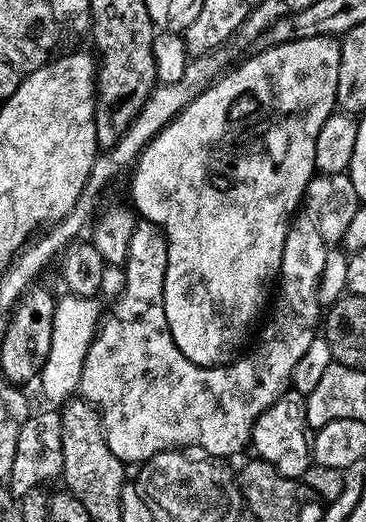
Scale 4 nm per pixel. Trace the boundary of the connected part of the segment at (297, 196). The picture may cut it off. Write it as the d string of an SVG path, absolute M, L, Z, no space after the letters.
M333 36L292 40L286 44L277 44L274 48L257 50L250 60L243 61L237 69L234 67L214 80L204 92L200 92L178 114L175 120L169 121L165 125L165 129L144 148L132 169L133 185L129 188L130 194L133 195L132 207L139 213L140 219L158 224L165 231L165 237L169 243L167 246L167 274L163 282L163 306L167 314L167 326L171 330L171 338L175 342L175 346L179 346L181 353L199 366L212 368L230 363L234 359L235 353L238 351L236 348L244 342L245 335L249 332L249 323L260 314L261 307L265 304L264 292L265 287L269 284L269 279L272 276L274 279L281 271L283 246L289 233L290 219L298 211L305 194L305 187L315 175L315 150L319 130L337 108L340 57L341 41Z

